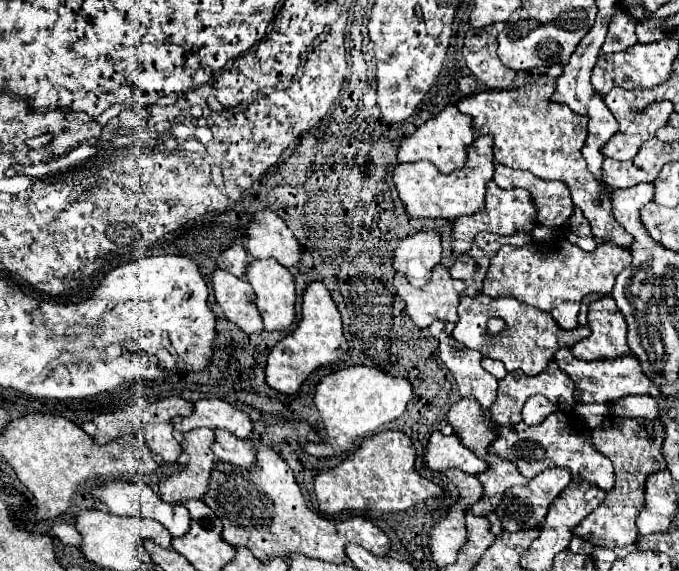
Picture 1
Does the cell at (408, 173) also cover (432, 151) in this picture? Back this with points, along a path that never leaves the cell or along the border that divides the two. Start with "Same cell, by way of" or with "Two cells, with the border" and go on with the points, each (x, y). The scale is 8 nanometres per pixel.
Two cells, with the border (399, 163), (416, 163), (425, 160), (431, 163), (433, 167), (436, 167), (440, 174), (449, 174)

